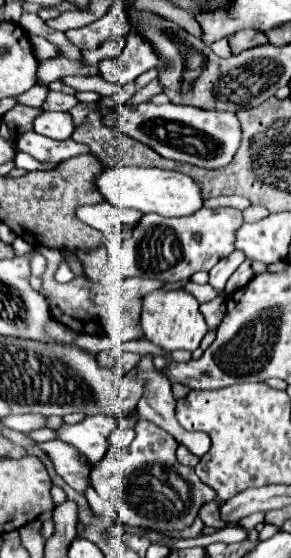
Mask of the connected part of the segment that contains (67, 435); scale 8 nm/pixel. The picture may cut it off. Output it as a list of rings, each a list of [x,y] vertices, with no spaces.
[[[132,412],[126,418],[112,418],[110,414],[86,416],[80,424],[62,426],[58,430],[58,438],[72,444],[80,454],[86,456],[88,464],[94,466],[110,446],[108,436],[116,428],[134,428],[138,420],[138,412]]]

